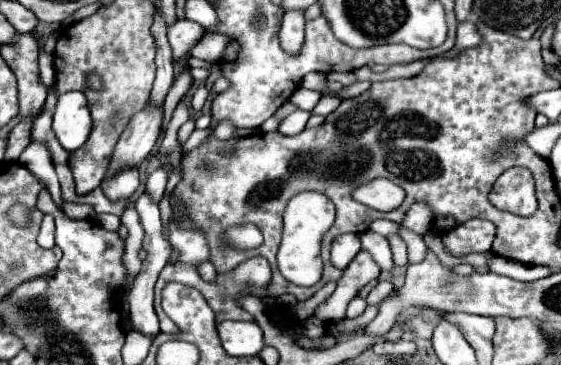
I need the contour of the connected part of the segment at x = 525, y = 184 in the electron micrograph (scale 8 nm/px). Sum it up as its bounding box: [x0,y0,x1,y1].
[489,167,537,215]

